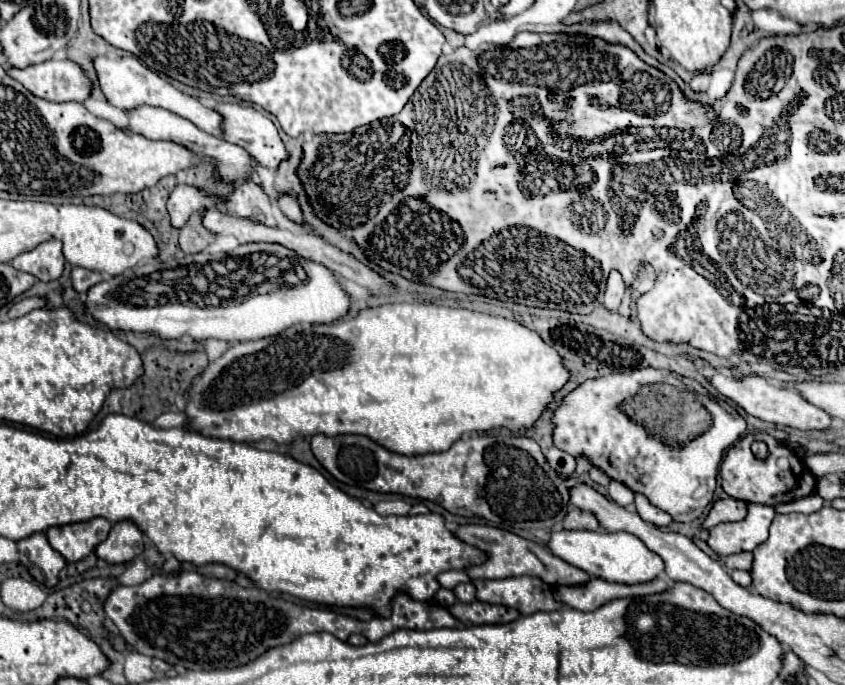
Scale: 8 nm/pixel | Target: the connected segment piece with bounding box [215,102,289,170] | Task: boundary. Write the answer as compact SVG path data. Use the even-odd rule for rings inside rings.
M221 102L215 106L215 110L225 120L225 124L223 124L225 140L245 148L261 166L277 170L283 160L289 160L289 154L287 154L287 148L279 136L279 130L275 128L275 124L267 116L253 110L251 106L241 106L241 104L233 104L233 102Z

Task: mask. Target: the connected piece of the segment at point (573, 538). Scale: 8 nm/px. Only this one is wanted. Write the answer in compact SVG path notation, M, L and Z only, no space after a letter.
M559 530L551 534L549 550L565 562L585 570L589 576L597 576L607 582L641 584L655 580L665 570L663 560L653 554L637 536L629 532L589 532L589 530Z

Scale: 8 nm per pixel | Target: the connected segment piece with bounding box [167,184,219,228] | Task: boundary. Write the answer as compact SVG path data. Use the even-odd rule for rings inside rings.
M181 184L181 190L175 190L171 194L171 198L167 200L167 210L169 210L169 216L171 216L171 226L173 228L183 228L185 222L189 220L189 216L195 210L209 208L209 206L217 208L219 200L213 200L213 198L205 196L201 190L193 188L193 186Z

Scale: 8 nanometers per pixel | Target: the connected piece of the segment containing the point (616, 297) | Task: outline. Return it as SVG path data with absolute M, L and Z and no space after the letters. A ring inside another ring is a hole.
M613 270L607 278L607 290L605 290L605 298L603 298L603 306L609 310L617 310L621 300L625 294L625 282L621 278L621 274L617 270Z

